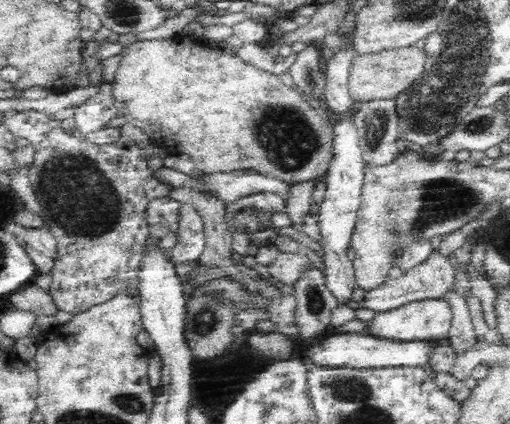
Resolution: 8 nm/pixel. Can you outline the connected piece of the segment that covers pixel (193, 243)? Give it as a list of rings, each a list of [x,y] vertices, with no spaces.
[[[191,204],[180,207],[177,243],[168,251],[176,263],[196,261],[203,253],[206,241],[204,221]]]

